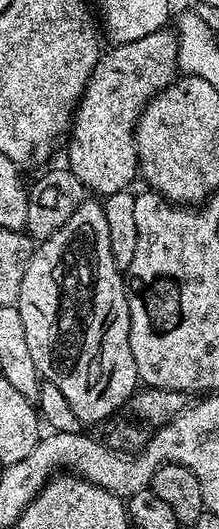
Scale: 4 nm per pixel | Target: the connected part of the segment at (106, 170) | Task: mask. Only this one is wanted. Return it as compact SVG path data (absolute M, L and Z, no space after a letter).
M162 29L155 33L147 33L147 37L139 37L139 41L127 41L110 46L97 60L91 77L85 83L85 89L75 104L71 115L69 135L69 160L67 166L79 177L86 192L104 197L111 193L130 190L139 175L137 162L137 118L141 110L151 99L169 86L178 74L177 66L177 37L172 30Z

